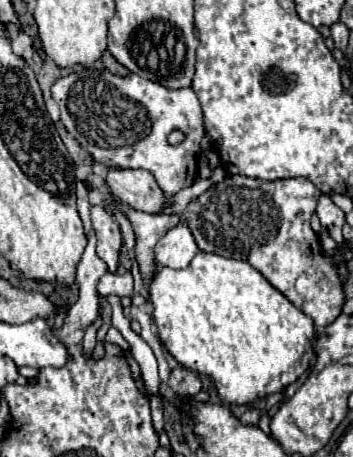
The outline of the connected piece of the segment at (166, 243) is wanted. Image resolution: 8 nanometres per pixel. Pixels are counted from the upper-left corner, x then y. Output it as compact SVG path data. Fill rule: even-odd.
M178 223L172 229L162 235L154 247L156 261L160 265L172 267L172 269L184 269L192 261L192 257L198 253L198 245L186 227L186 223Z

